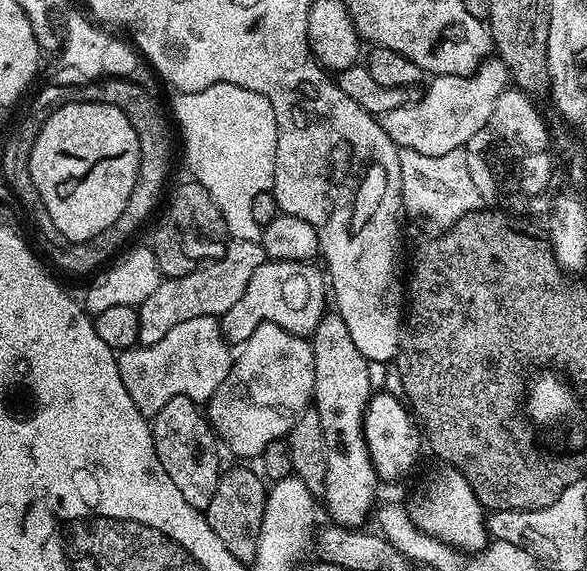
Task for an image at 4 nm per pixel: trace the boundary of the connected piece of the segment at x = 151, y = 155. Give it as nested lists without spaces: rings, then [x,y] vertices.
[[[106,77],[105,79],[78,86],[58,86],[50,83],[37,90],[37,94],[42,97],[42,105],[55,107],[67,105],[73,101],[95,101],[98,97],[114,97],[114,101],[118,101],[116,107],[120,107],[120,111],[124,111],[124,115],[128,115],[128,119],[136,131],[136,139],[140,143],[138,182],[132,187],[130,202],[128,207],[124,207],[120,219],[116,219],[116,223],[112,223],[112,227],[100,231],[100,235],[96,235],[92,239],[66,243],[53,250],[55,251],[55,263],[66,273],[93,275],[103,267],[111,264],[131,244],[130,236],[150,216],[152,216],[151,218],[155,216],[154,208],[157,207],[158,200],[162,197],[162,192],[164,192],[163,197],[167,192],[166,180],[169,179],[170,168],[174,165],[176,133],[172,128],[172,121],[168,116],[167,110],[165,108],[154,109],[154,102],[159,98],[156,96],[153,101],[150,101],[154,93],[146,97],[149,91],[151,91],[149,88],[138,85],[137,82],[129,77]]]

